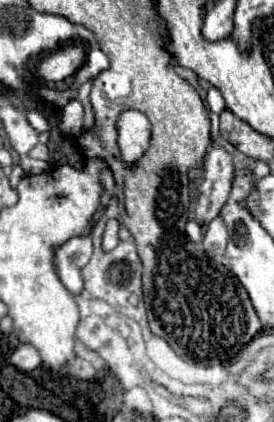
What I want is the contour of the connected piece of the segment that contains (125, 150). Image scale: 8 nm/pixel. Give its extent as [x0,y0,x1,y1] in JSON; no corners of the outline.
[117,110,151,168]

